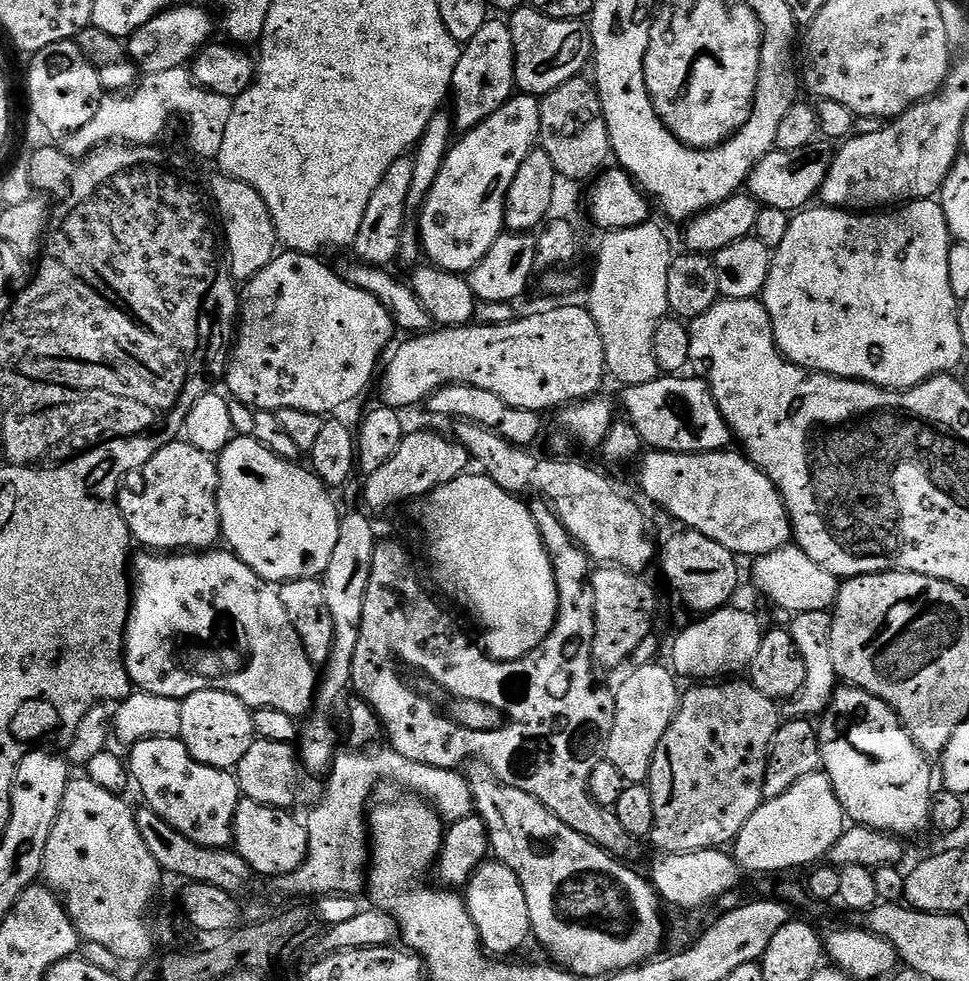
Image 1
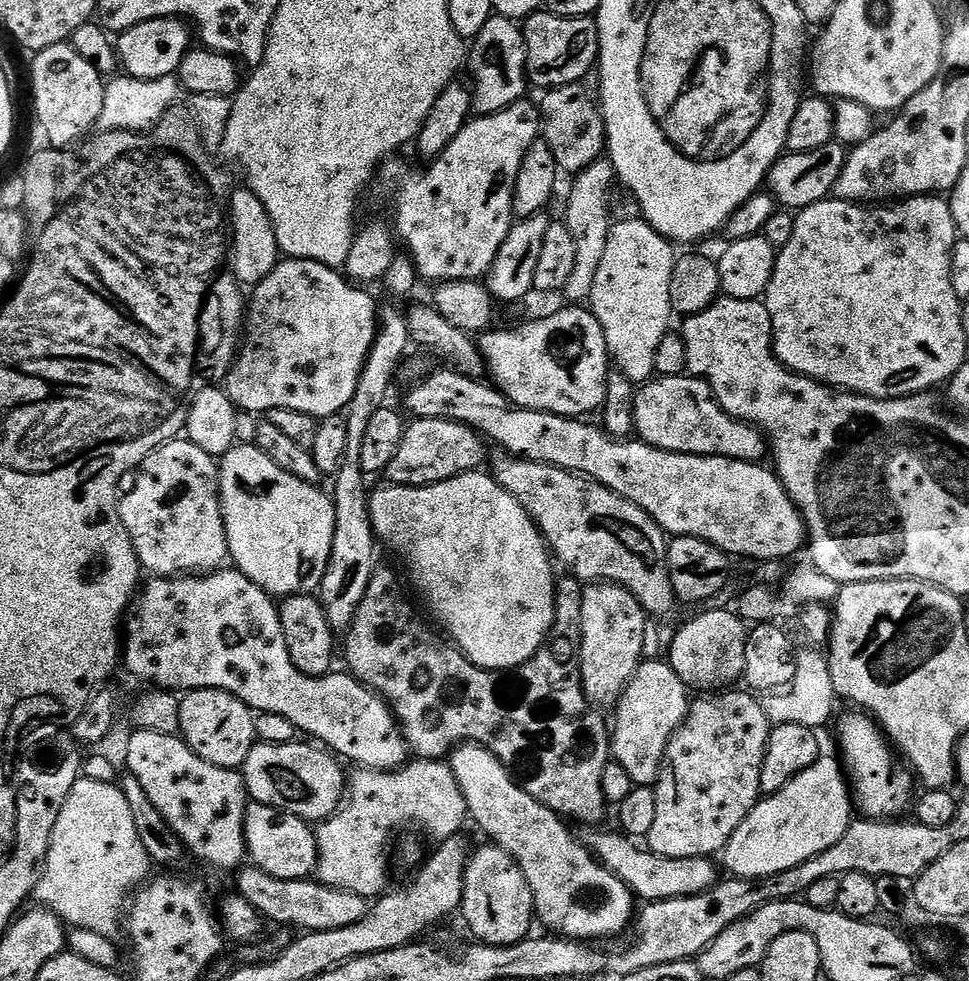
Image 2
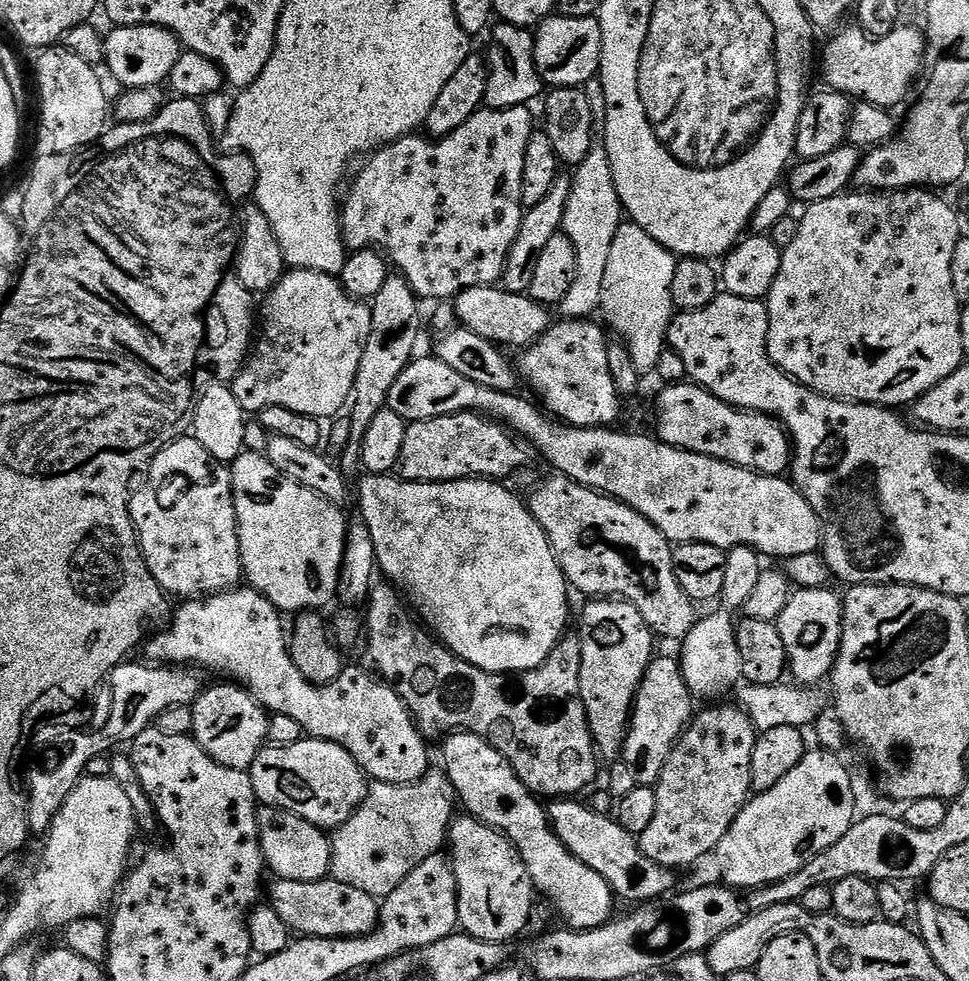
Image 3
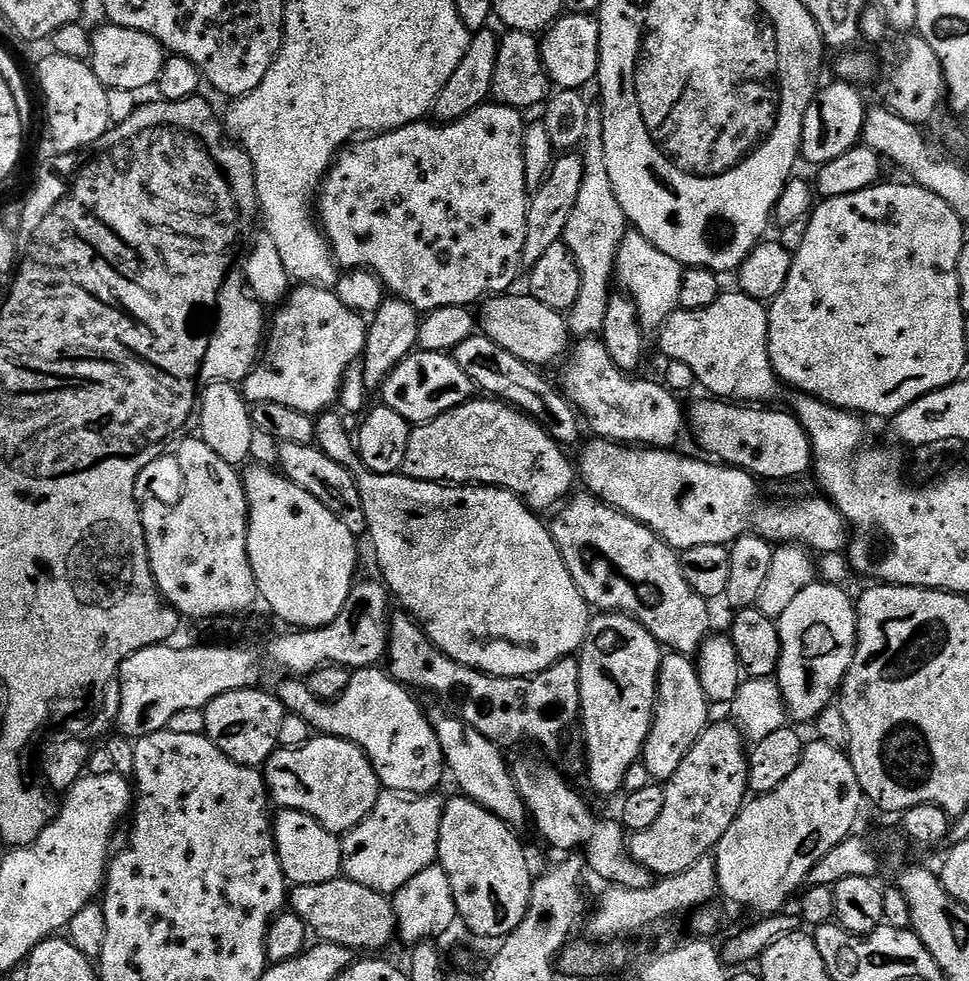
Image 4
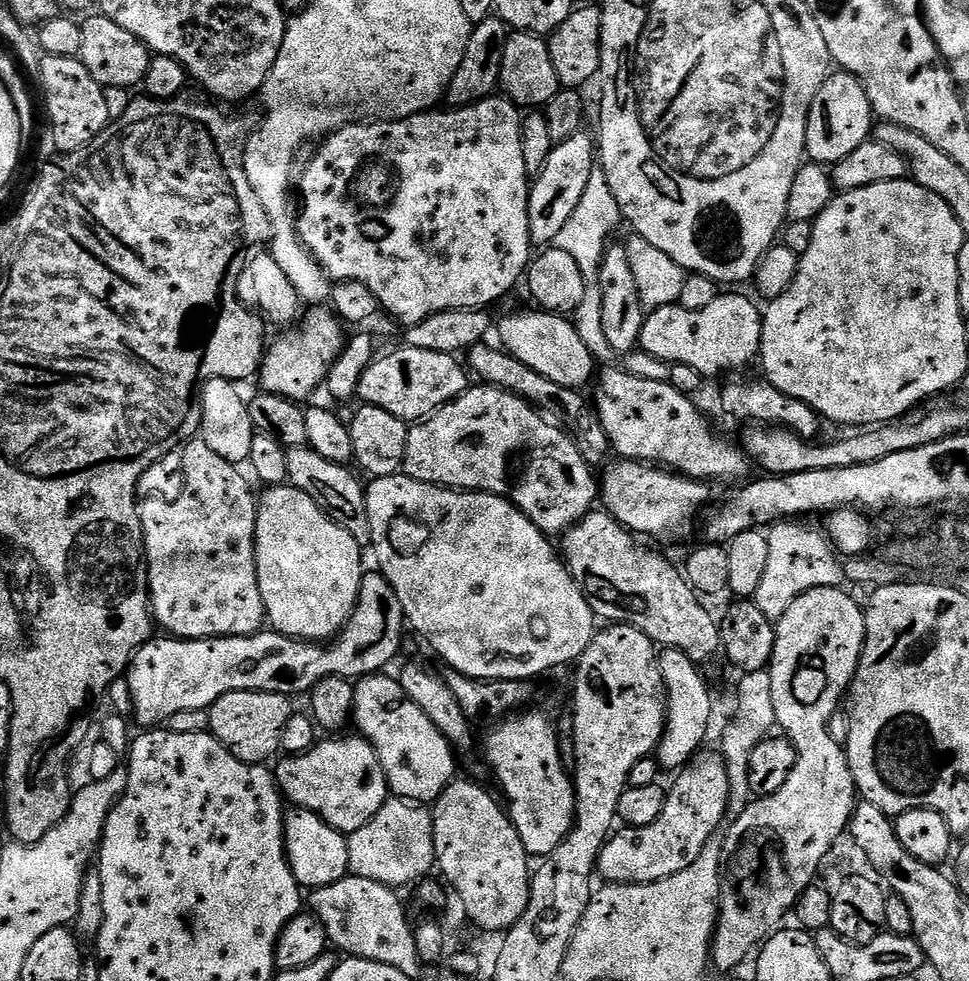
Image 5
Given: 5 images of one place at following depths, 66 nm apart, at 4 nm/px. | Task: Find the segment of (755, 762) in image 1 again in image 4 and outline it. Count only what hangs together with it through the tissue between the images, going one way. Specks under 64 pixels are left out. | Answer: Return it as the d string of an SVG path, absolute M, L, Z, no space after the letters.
M709 723L686 758L682 758L682 766L663 785L666 802L658 822L650 830L631 833L627 841L628 853L646 866L653 877L682 874L694 862L705 859L726 830L734 826L736 816L749 799L746 741L735 723L727 723Z

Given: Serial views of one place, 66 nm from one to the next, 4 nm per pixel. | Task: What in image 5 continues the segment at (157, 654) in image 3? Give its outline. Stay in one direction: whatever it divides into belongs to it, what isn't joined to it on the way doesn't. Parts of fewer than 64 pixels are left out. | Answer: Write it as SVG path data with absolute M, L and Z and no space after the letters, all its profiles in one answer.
M377 674L355 681L354 706L350 717L355 731L372 744L386 774L388 791L393 797L420 806L431 806L457 775L457 753L434 722L410 702L395 675Z

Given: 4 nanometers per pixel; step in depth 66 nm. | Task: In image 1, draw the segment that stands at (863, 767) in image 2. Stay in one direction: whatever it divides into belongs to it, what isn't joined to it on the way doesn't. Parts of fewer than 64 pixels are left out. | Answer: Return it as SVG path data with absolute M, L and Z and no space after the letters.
M840 686L832 693L832 703L822 717L822 723L824 728L822 724L819 729L822 768L828 773L838 794L838 802L844 808L845 817L853 825L890 832L901 838L916 836L924 827L929 827L932 819L934 768L928 765L929 757L916 745L889 704L861 688Z

